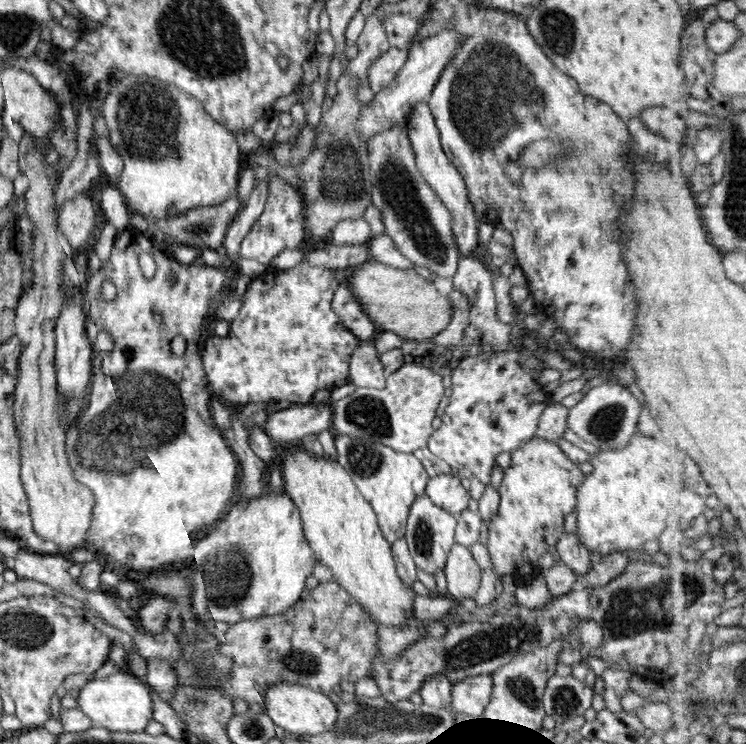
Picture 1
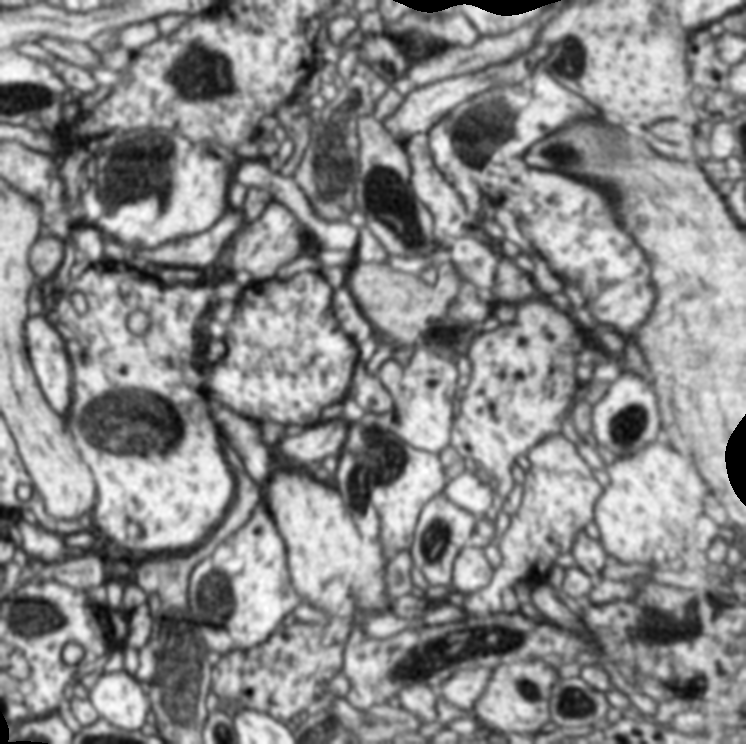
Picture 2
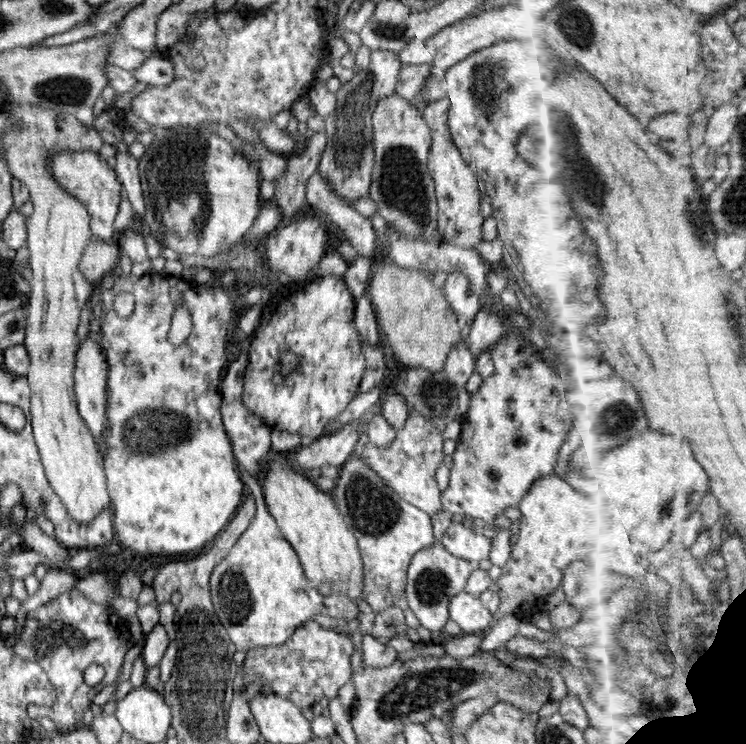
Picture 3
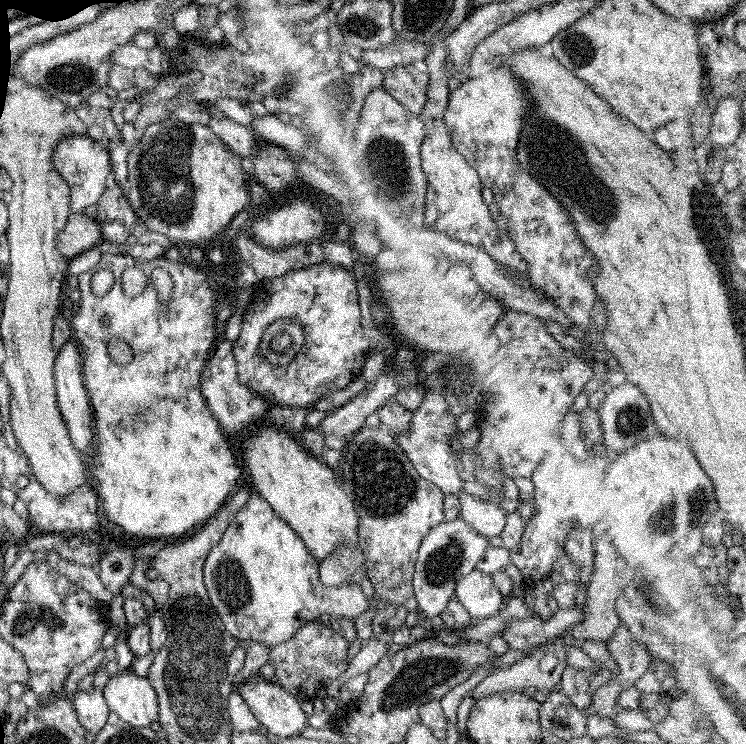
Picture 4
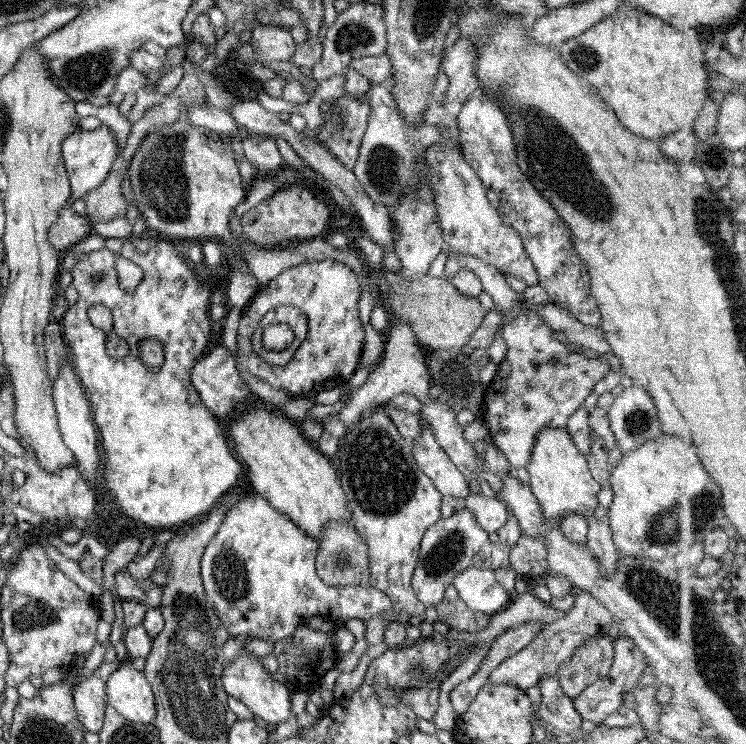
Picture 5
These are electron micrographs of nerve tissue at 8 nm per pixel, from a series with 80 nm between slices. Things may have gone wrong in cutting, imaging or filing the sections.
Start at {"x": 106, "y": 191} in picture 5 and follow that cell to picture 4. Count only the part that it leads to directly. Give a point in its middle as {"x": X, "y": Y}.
{"x": 114, "y": 205}

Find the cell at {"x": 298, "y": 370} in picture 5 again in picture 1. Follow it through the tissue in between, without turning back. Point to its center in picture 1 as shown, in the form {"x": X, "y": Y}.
{"x": 290, "y": 344}

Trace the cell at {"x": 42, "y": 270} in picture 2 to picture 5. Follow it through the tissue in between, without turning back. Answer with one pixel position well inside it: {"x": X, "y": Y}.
{"x": 70, "y": 229}

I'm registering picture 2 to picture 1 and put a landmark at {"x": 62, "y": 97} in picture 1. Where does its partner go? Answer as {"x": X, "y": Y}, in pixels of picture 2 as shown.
{"x": 48, "y": 159}

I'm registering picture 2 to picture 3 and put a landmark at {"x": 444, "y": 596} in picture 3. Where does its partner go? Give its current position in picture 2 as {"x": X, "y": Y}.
{"x": 452, "y": 552}

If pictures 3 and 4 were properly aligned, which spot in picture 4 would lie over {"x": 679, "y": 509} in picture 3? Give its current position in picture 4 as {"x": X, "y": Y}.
{"x": 682, "y": 517}

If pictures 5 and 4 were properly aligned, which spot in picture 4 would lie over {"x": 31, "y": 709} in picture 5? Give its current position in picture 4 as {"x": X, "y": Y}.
{"x": 35, "y": 714}

